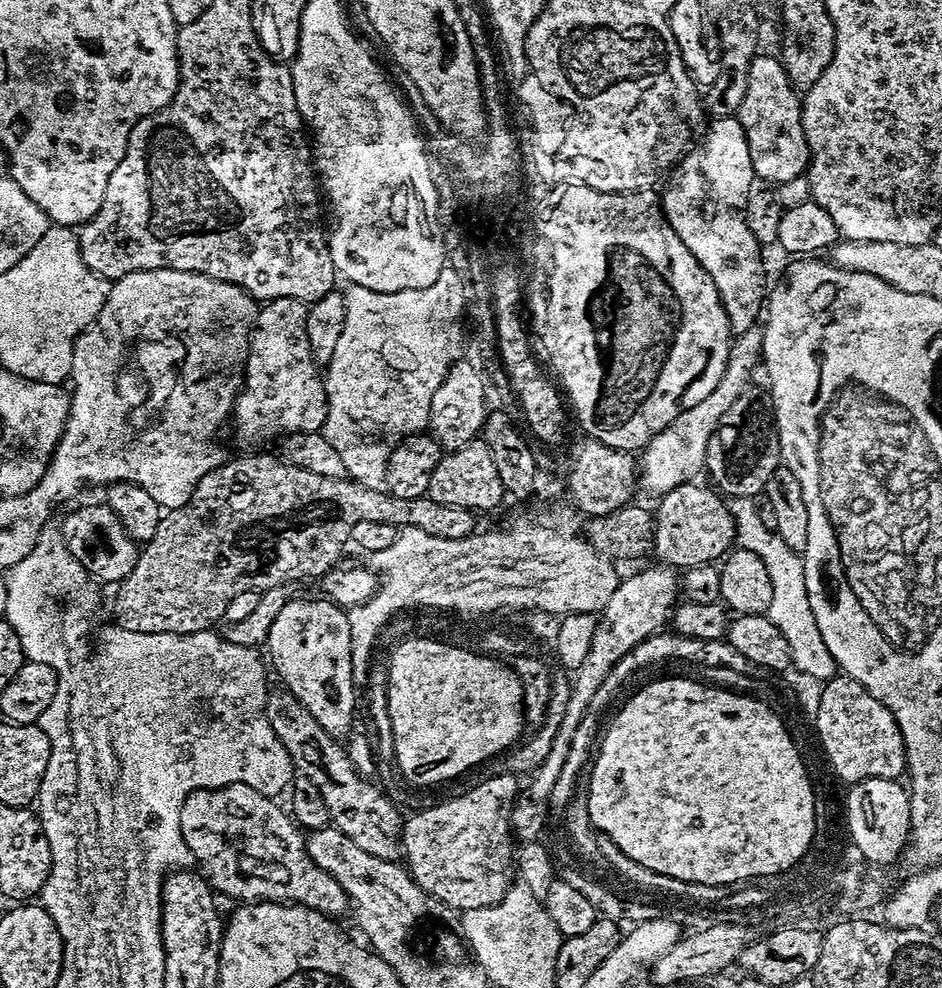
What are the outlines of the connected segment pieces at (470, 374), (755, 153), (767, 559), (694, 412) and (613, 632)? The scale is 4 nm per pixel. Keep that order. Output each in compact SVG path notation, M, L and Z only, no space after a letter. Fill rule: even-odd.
M460 358L449 364L444 381L438 386L438 390L434 390L434 398L430 398L426 428L444 452L453 452L455 448L461 448L477 439L484 427L484 417L490 411L488 400L484 397L484 378L480 375L479 367L469 360Z
M758 54L750 62L750 74L746 82L746 98L738 113L749 144L750 162L755 179L765 180L768 186L790 182L790 178L805 175L808 170L808 143L800 121L801 97L786 78L786 70L775 55Z
M736 498L731 501L732 517L736 521L736 537L739 547L750 550L762 558L767 573L770 574L770 587L773 594L766 615L778 630L786 637L790 646L791 667L797 668L804 676L813 676L819 682L827 682L837 675L836 660L826 650L826 642L822 642L822 634L818 630L818 622L814 622L814 610L810 610L810 594L806 594L806 574L804 573L804 557L799 552L790 550L786 542L777 536L775 531L767 528L758 518L755 503L748 498Z
M752 327L745 332L739 333L733 339L728 350L728 361L726 370L706 398L698 402L698 406L690 406L670 426L666 426L661 432L645 444L638 456L638 484L642 489L653 492L656 498L665 496L670 490L674 490L680 484L689 483L693 478L701 475L704 468L706 450L710 442L710 434L714 434L714 426L718 426L718 418L730 410L730 405L738 399L750 384L750 370L761 363L762 360L762 332L759 327ZM641 455L641 456L640 456Z
M653 565L628 578L619 579L616 590L597 615L590 651L582 666L573 673L569 698L577 698L591 705L602 682L607 675L611 675L622 656L651 634L657 633L664 622L667 623L677 601L676 594L678 596L680 592L680 580L675 569L669 565Z

